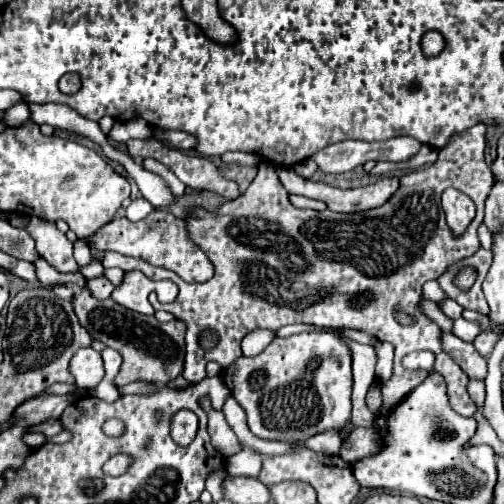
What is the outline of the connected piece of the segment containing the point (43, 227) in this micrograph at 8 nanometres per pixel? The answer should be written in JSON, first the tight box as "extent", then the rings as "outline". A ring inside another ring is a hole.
{"extent":[25,216,79,272],"outline":[[[29,216],[25,226],[29,236],[35,240],[35,248],[43,260],[47,260],[59,272],[75,272],[79,270],[73,258],[73,244],[67,236],[55,226],[51,220],[43,220],[39,216]]]}

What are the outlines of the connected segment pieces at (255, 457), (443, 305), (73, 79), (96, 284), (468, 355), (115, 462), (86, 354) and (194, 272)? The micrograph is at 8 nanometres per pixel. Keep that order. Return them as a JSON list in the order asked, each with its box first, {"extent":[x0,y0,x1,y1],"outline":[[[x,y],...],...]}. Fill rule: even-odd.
[{"extent":[227,448,261,476],"outline":[[[243,448],[239,454],[227,460],[227,470],[231,476],[257,476],[261,472],[261,454]]]},{"extent":[439,298,463,320],"outline":[[[447,298],[447,300],[441,300],[441,302],[439,302],[439,308],[441,308],[441,310],[443,310],[443,314],[445,314],[445,316],[449,316],[451,320],[459,318],[459,316],[461,316],[461,312],[463,312],[463,308],[461,308],[455,300],[449,300],[449,298]]]},{"extent":[59,74,81,92],"outline":[[[65,74],[61,80],[59,80],[59,90],[61,92],[77,92],[81,88],[81,82],[79,82],[79,76],[77,74]]]},{"extent":[87,276,115,300],"outline":[[[99,276],[99,278],[89,280],[89,282],[87,282],[87,288],[91,290],[91,294],[93,294],[95,298],[105,300],[105,298],[109,298],[109,296],[111,296],[111,292],[113,292],[113,288],[115,288],[115,286],[113,286],[105,276]]]},{"extent":[443,332,487,378],"outline":[[[443,332],[443,350],[461,366],[461,370],[471,378],[485,378],[487,362],[485,358],[475,352],[473,344],[459,340],[451,332]]]},{"extent":[103,454,132,476],"outline":[[[118,454],[111,457],[103,465],[103,471],[110,476],[120,476],[127,471],[131,462],[132,460],[130,456],[127,456],[126,454]]]},{"extent":[71,348,105,390],"outline":[[[81,348],[71,358],[71,374],[75,376],[75,384],[79,388],[85,388],[85,390],[95,388],[105,374],[101,354],[93,348]]]},{"extent":[87,210,214,283],"outline":[[[153,210],[151,216],[139,222],[129,222],[127,218],[115,218],[113,222],[99,228],[87,240],[89,244],[93,242],[99,250],[107,250],[107,252],[115,250],[125,256],[143,258],[153,266],[167,268],[188,283],[202,283],[210,280],[214,275],[214,267],[209,262],[209,258],[203,252],[199,252],[199,248],[187,238],[183,220],[175,218],[171,212],[165,212],[165,210]]]}]

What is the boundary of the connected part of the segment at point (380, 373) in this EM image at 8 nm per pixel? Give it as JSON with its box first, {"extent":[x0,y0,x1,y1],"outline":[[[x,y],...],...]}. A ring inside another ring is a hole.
{"extent":[373,342,393,382],"outline":[[[375,342],[373,344],[373,348],[375,348],[375,352],[377,352],[377,378],[381,380],[383,378],[383,382],[391,376],[391,366],[393,366],[393,348],[391,348],[391,344],[387,344],[387,342]]]}

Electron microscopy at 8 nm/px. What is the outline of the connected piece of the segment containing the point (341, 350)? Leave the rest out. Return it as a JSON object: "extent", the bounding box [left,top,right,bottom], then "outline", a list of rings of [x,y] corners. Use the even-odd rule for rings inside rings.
{"extent":[223,332,353,442],"outline":[[[303,332],[289,338],[275,338],[259,356],[253,356],[253,358],[241,356],[233,366],[227,368],[227,372],[223,372],[223,380],[229,386],[231,396],[247,412],[249,430],[257,438],[299,442],[327,430],[339,430],[341,440],[347,440],[347,436],[353,430],[349,424],[351,422],[351,388],[353,388],[351,356],[349,356],[349,348],[333,334]]]}

